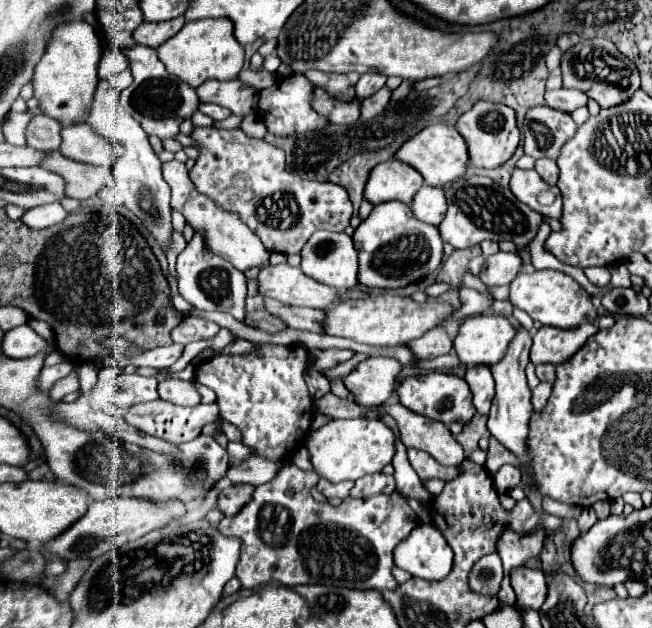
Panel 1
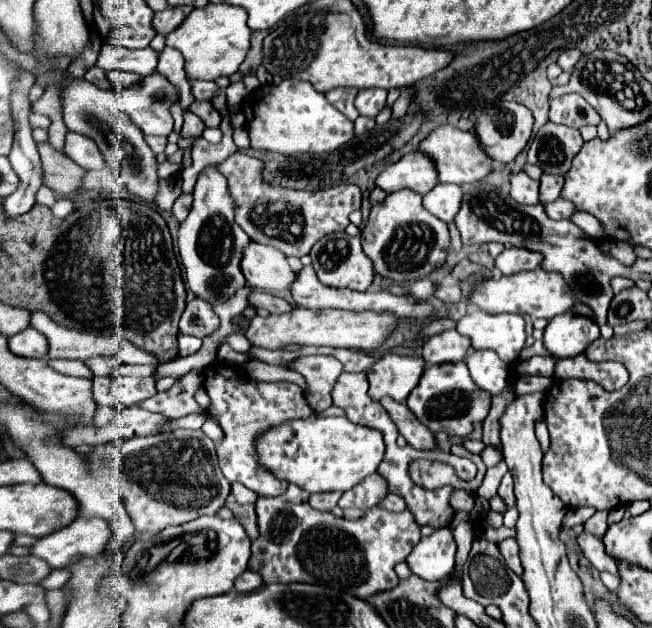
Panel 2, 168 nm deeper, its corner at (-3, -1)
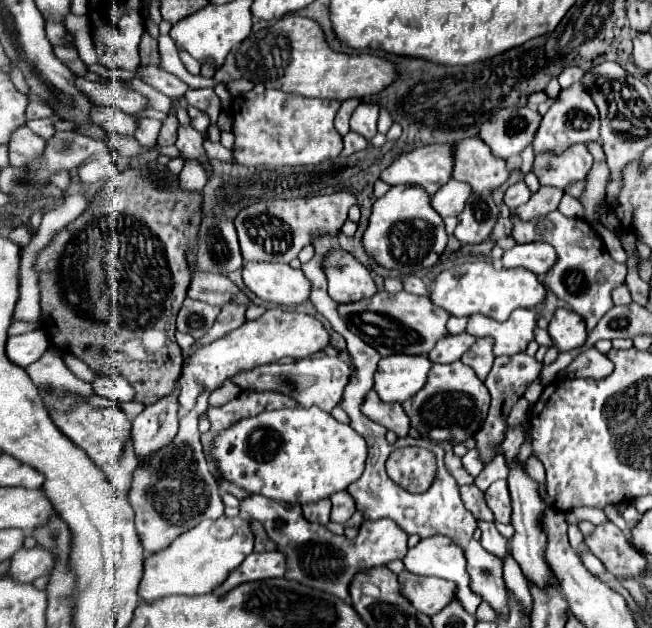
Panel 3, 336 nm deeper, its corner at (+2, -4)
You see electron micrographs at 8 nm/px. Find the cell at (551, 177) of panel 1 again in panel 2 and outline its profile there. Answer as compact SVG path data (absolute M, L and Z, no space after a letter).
M542 175L540 179L540 203L546 205L546 203L552 203L560 197L560 191L562 191L562 185L564 185L564 177L560 175Z

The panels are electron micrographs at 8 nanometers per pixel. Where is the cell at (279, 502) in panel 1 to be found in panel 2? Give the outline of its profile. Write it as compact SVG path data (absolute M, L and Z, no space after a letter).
M290 485L280 497L260 497L256 501L260 537L252 541L248 567L260 571L264 583L316 583L348 591L358 599L392 589L398 583L394 565L404 561L422 537L412 513L390 513L372 507L362 519L350 521L312 509L308 497L306 491Z

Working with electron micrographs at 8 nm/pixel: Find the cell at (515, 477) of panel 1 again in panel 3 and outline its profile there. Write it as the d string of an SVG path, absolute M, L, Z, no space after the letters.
M505 480L493 482L485 492L485 498L487 498L487 506L495 514L495 522L507 524L511 520L511 498L507 490L507 482Z

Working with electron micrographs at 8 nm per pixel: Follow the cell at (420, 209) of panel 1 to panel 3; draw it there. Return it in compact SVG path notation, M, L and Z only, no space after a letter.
M449 180L447 184L443 184L433 196L431 196L431 206L435 208L435 212L441 218L449 218L449 216L457 216L463 206L465 200L471 194L471 186L459 180Z

